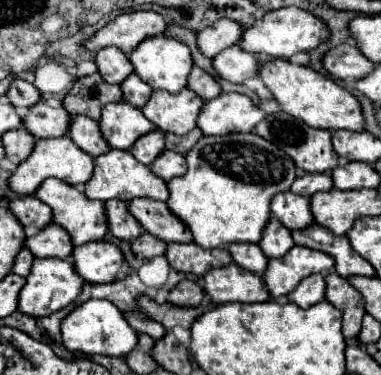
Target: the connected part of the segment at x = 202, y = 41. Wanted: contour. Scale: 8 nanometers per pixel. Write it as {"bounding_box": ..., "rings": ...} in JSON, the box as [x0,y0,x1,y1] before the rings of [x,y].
{"bounding_box":[196,18,244,58],"rings":[[[226,18],[216,20],[212,26],[208,26],[196,34],[198,48],[206,58],[214,58],[224,48],[230,48],[232,44],[236,44],[240,40],[242,32],[244,32],[244,28],[238,22],[232,22]]]}

